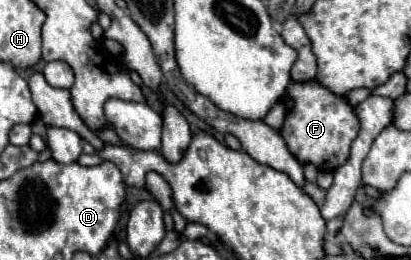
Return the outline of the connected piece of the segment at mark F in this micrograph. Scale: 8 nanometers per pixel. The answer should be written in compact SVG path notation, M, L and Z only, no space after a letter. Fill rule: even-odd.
M317 80L311 82L291 82L287 88L287 96L295 100L295 106L289 110L285 124L281 128L281 136L287 142L289 152L301 162L311 162L319 170L333 172L349 158L351 142L359 132L359 120L355 110L345 102L345 98L335 96L327 88L323 88ZM339 98L339 106L337 106Z

